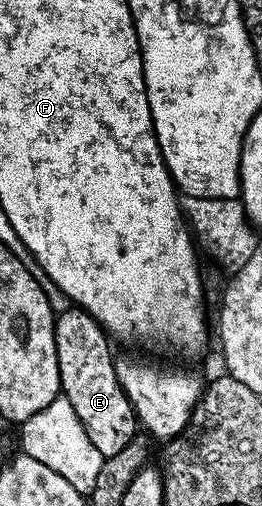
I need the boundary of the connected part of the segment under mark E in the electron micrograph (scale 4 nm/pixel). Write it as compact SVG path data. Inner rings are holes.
M68 309L62 314L60 311L53 324L61 394L71 400L71 408L75 408L79 424L83 424L83 432L87 432L91 444L99 448L102 459L110 458L127 448L127 444L138 437L137 414L117 379L115 353L109 347L110 335L106 334L103 327L86 310Z

